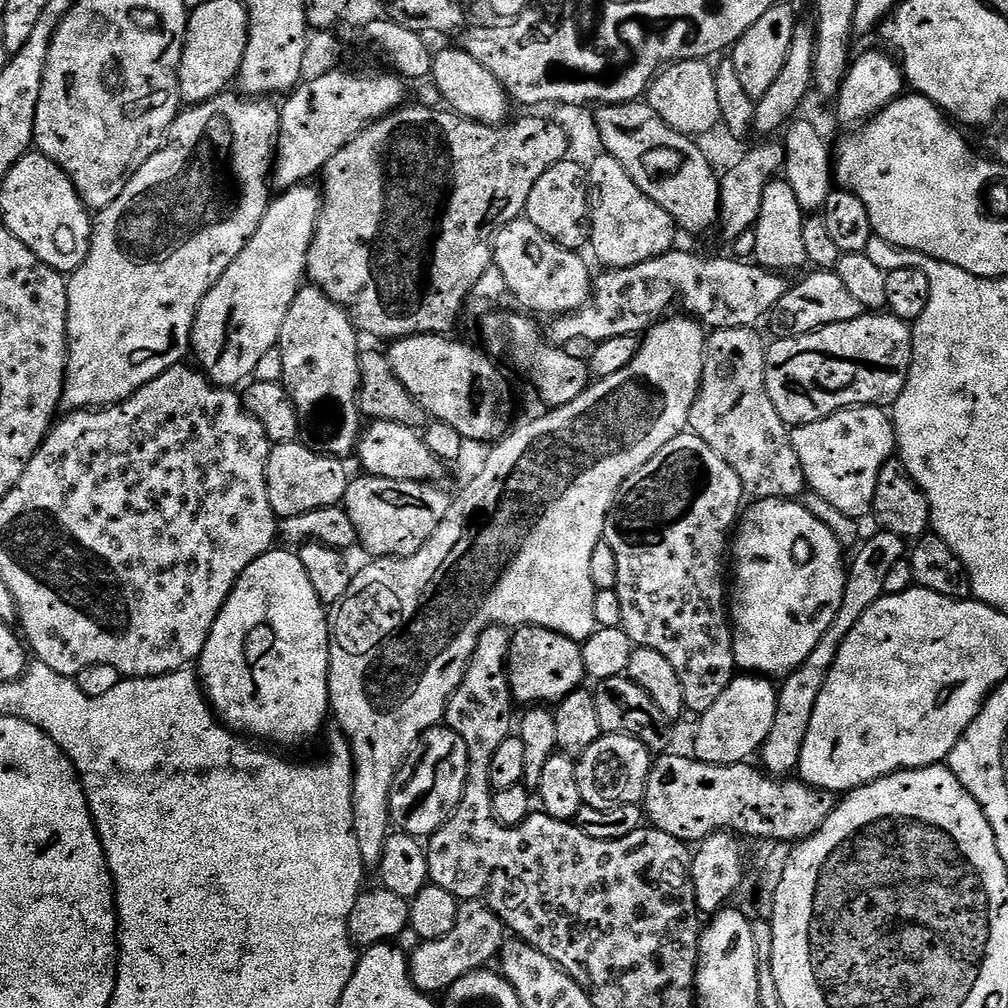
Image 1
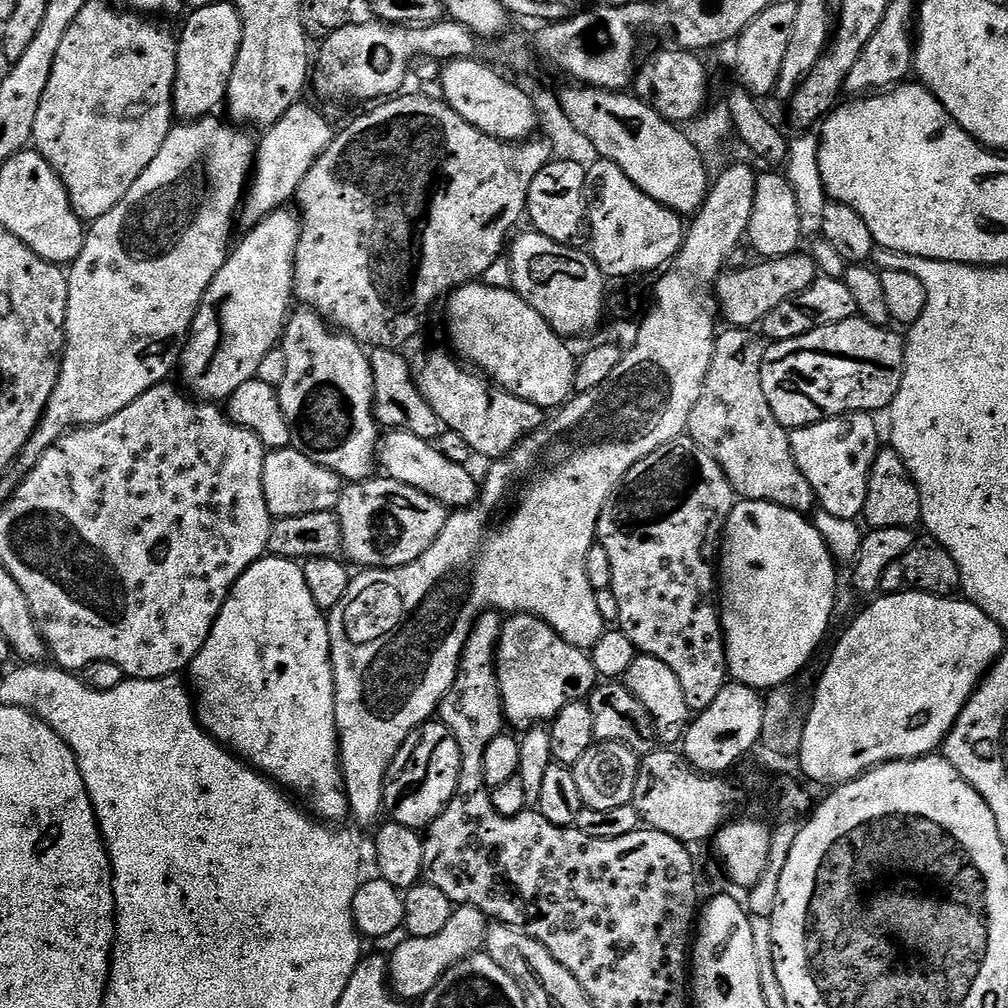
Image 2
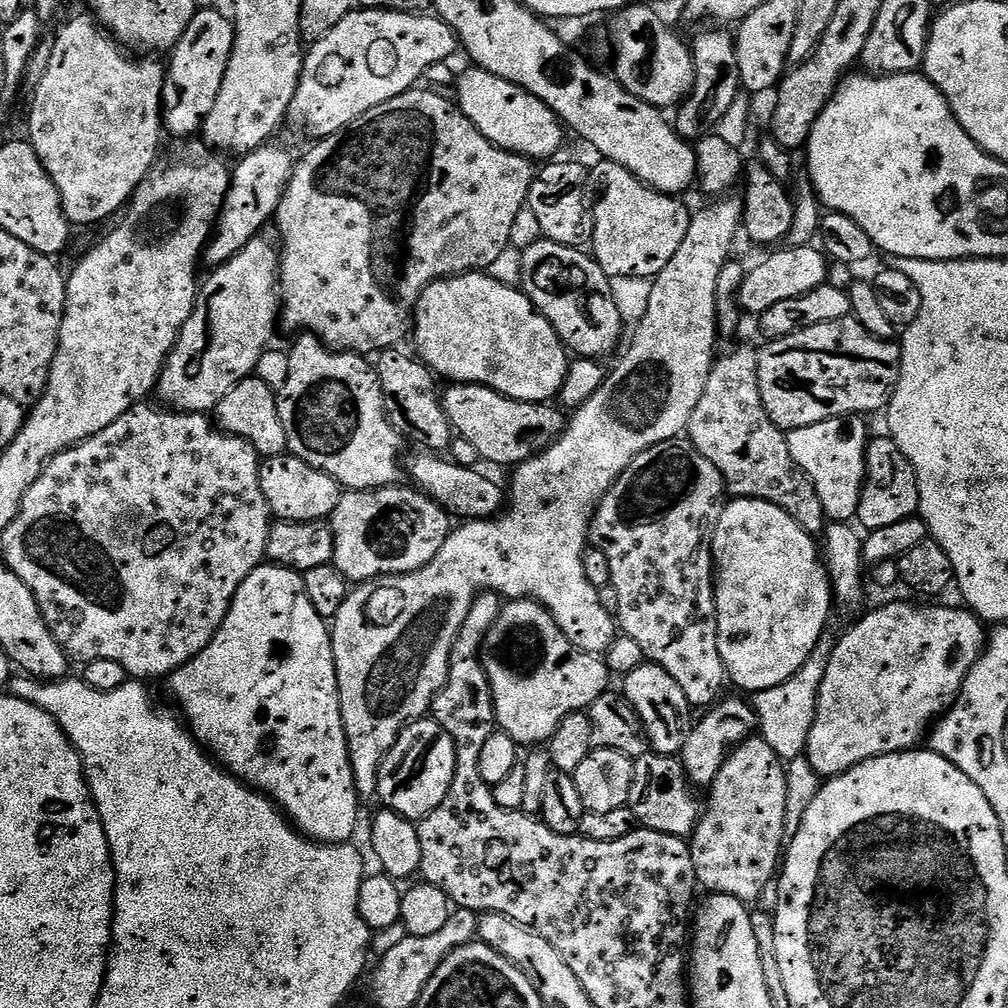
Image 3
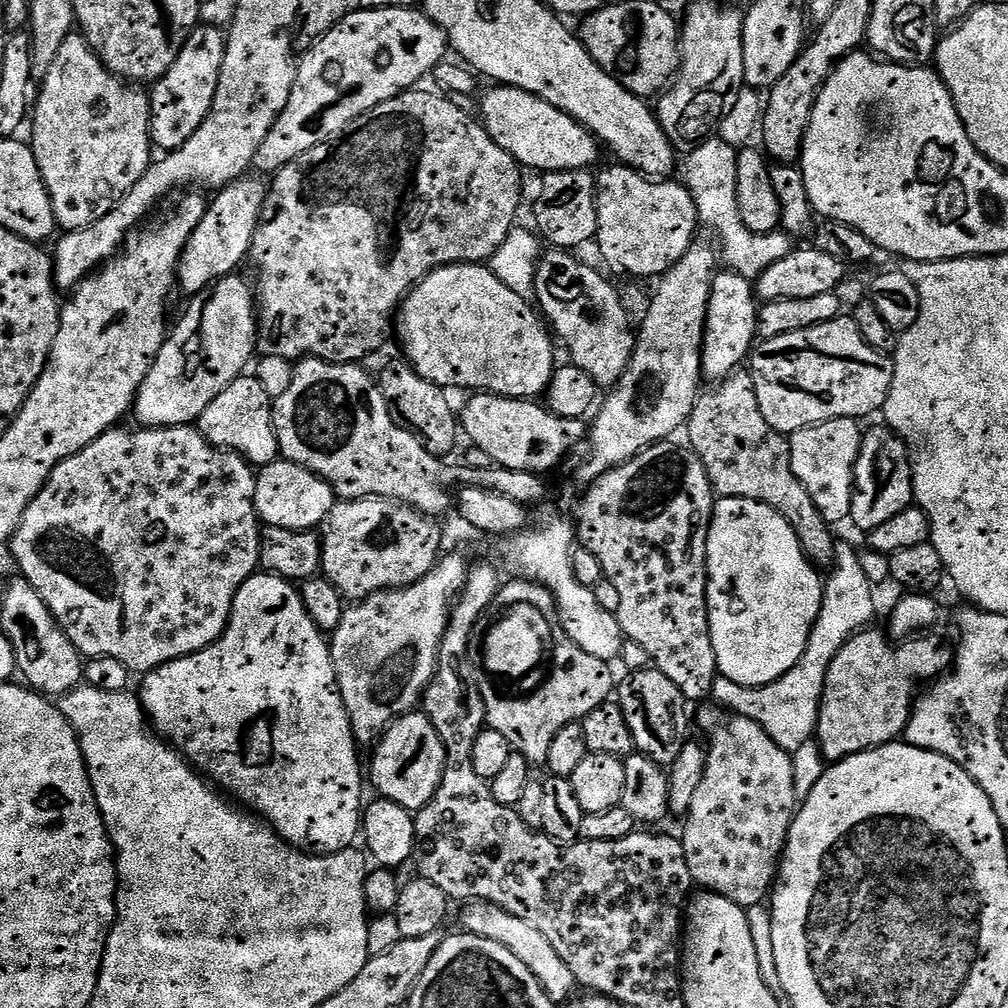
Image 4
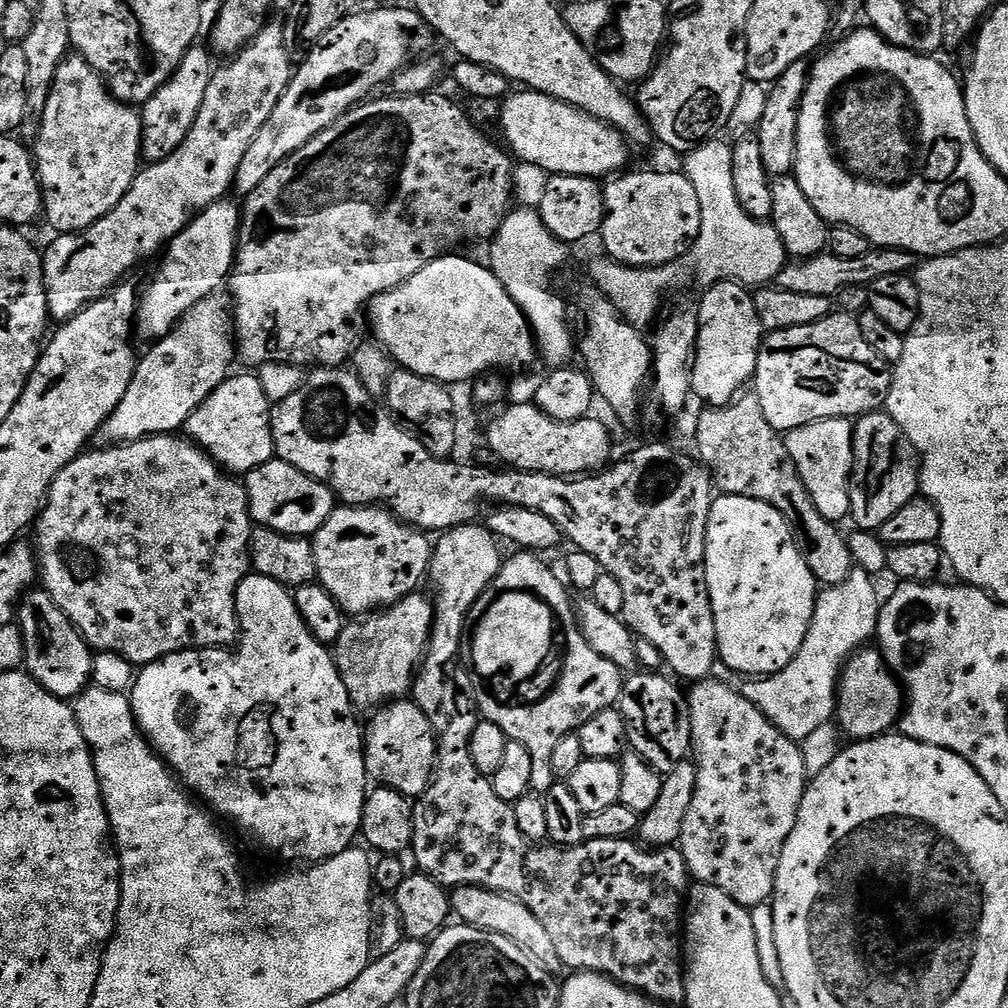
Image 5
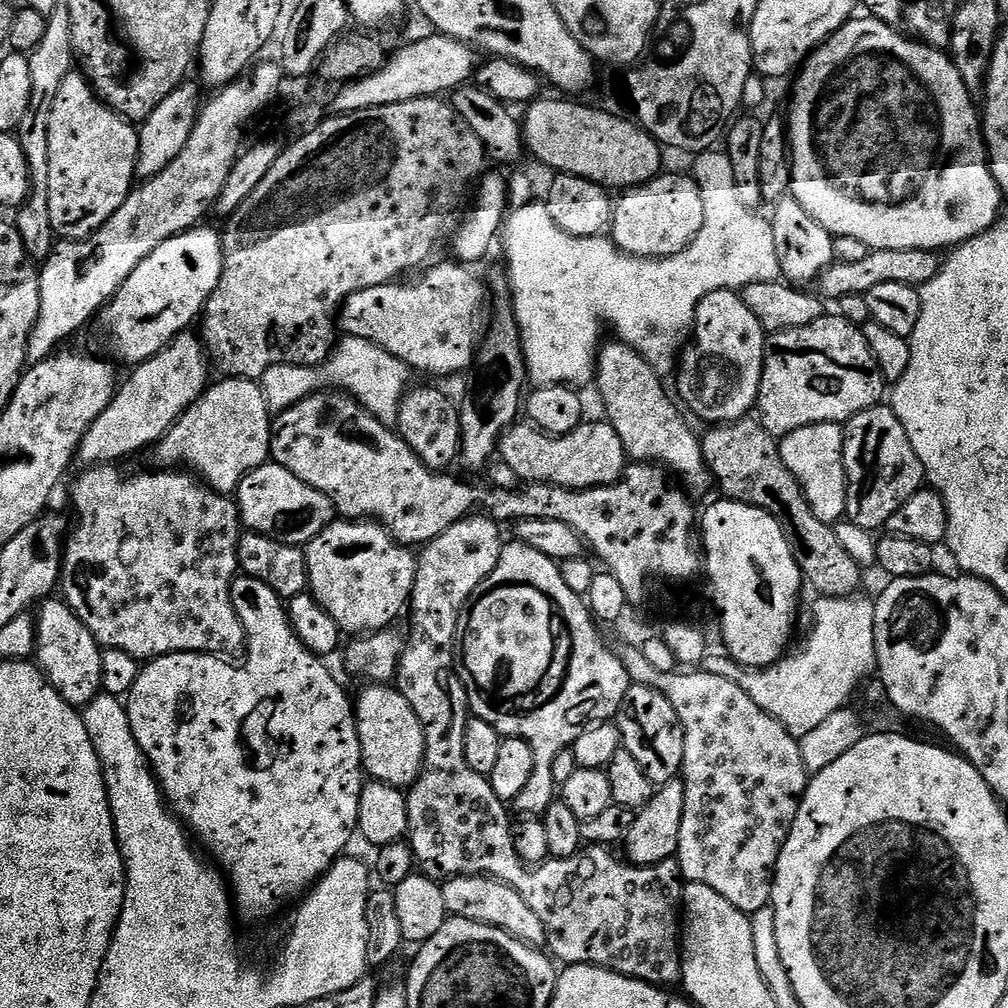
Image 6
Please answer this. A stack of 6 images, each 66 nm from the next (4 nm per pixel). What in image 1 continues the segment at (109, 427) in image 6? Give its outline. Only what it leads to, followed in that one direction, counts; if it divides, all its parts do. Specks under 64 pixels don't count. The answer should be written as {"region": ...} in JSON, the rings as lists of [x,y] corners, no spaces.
{"region":[[[297,186],[281,191],[280,197],[277,200],[275,197],[269,203],[258,230],[250,238],[242,254],[234,258],[226,274],[218,278],[218,282],[209,290],[206,298],[202,298],[200,309],[196,311],[196,321],[192,327],[192,344],[197,360],[195,363],[212,383],[219,384],[221,388],[235,389],[249,378],[255,377],[259,360],[280,343],[282,322],[286,322],[286,313],[300,293],[308,270],[308,251],[316,233],[316,223],[320,221],[321,193],[308,187],[312,186]]]}

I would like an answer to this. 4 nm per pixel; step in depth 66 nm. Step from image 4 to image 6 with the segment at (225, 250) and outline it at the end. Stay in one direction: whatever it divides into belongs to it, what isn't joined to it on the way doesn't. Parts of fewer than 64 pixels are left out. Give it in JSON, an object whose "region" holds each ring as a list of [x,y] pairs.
{"region":[[[197,226],[188,228],[182,234],[171,236],[158,250],[151,252],[122,282],[115,296],[104,305],[98,316],[98,324],[104,327],[112,348],[128,363],[128,366],[135,366],[154,358],[163,348],[168,347],[177,336],[189,331],[192,323],[201,319],[204,307],[208,299],[214,294],[214,290],[220,284],[222,270],[224,269],[224,242],[219,231],[212,228]]]}

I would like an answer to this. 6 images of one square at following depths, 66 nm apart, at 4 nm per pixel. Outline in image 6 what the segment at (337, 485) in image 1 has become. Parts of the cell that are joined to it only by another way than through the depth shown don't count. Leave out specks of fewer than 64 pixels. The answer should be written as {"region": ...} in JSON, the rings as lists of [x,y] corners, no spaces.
{"region":[[[275,462],[263,464],[261,468],[256,468],[246,478],[242,478],[239,488],[234,493],[236,506],[240,510],[240,519],[245,529],[253,532],[261,532],[275,540],[281,540],[287,544],[297,546],[307,546],[326,526],[330,526],[333,520],[337,519],[336,507],[322,494],[322,490],[314,490],[314,486],[306,486],[302,478],[294,478],[286,466],[278,466]]]}

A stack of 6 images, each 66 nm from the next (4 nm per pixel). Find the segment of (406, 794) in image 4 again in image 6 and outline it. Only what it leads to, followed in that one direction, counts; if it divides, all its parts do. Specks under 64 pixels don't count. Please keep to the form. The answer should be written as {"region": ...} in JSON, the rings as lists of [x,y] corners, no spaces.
{"region":[[[369,683],[367,687],[368,689],[354,700],[356,729],[365,773],[372,780],[381,780],[383,784],[401,790],[411,789],[424,768],[426,738],[422,722],[418,722],[414,706],[406,702],[399,687],[374,683]]]}

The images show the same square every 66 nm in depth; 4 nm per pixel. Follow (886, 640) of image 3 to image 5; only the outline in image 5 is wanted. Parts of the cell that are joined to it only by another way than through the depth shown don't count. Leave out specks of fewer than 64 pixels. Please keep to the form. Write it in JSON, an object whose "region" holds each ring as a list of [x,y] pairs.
{"region":[[[865,647],[848,657],[836,690],[834,720],[839,731],[845,737],[849,736],[849,741],[873,740],[876,736],[891,733],[897,727],[906,697],[901,681],[892,676],[895,676],[893,669],[888,667],[875,647]]]}

